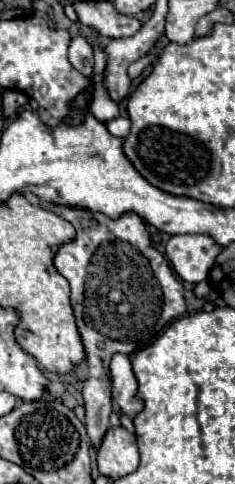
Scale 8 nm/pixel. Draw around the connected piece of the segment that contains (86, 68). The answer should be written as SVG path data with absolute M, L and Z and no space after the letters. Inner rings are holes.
M73 37L69 45L69 61L81 75L85 77L93 75L93 51L83 37Z

